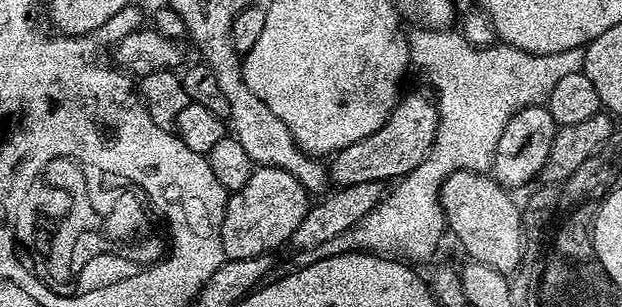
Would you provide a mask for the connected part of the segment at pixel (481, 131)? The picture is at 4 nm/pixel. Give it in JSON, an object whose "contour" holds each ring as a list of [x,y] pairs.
{"contour":[[[427,26],[408,29],[406,36],[410,65],[414,69],[416,66],[439,89],[439,127],[431,151],[413,172],[394,183],[395,191],[392,194],[390,191],[369,216],[361,216],[349,232],[341,232],[341,236],[317,244],[314,260],[352,252],[382,254],[412,263],[433,257],[445,235],[439,199],[439,189],[445,180],[458,170],[490,171],[505,124],[509,124],[521,108],[546,103],[564,76],[583,69],[582,46],[552,54],[530,54],[502,44],[491,44],[483,49],[468,43],[462,33],[454,29],[430,30]]]}

